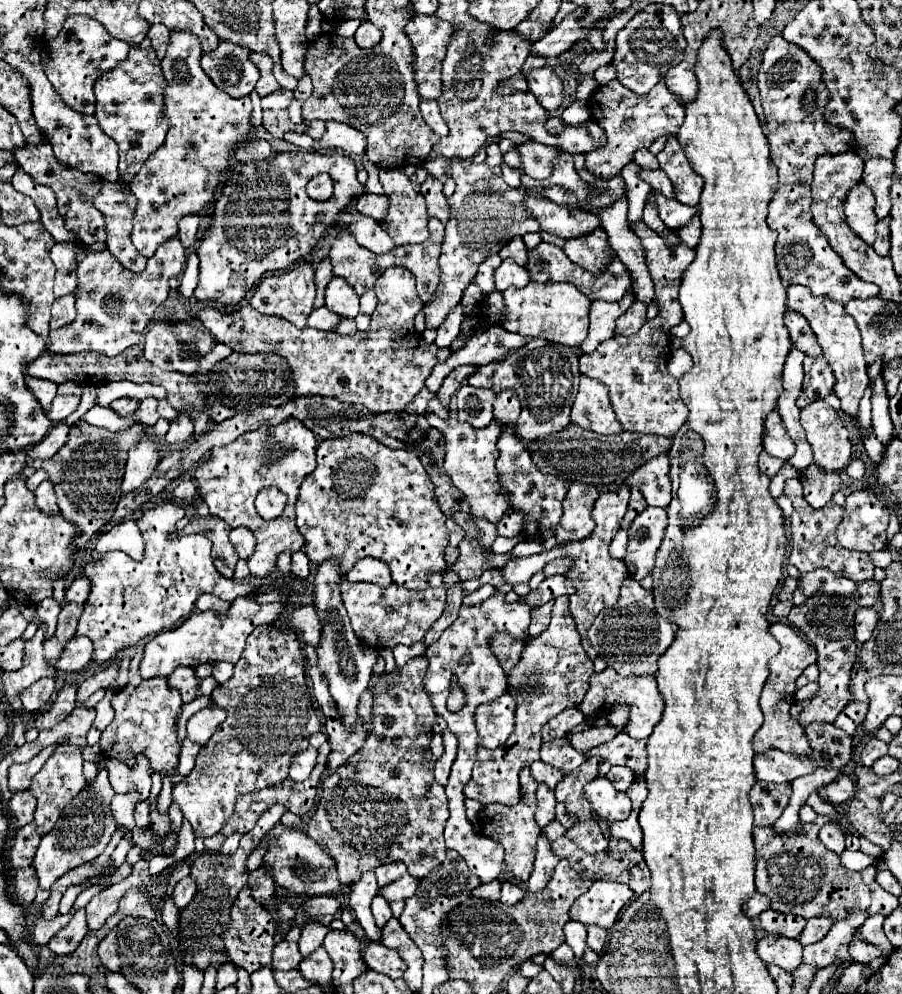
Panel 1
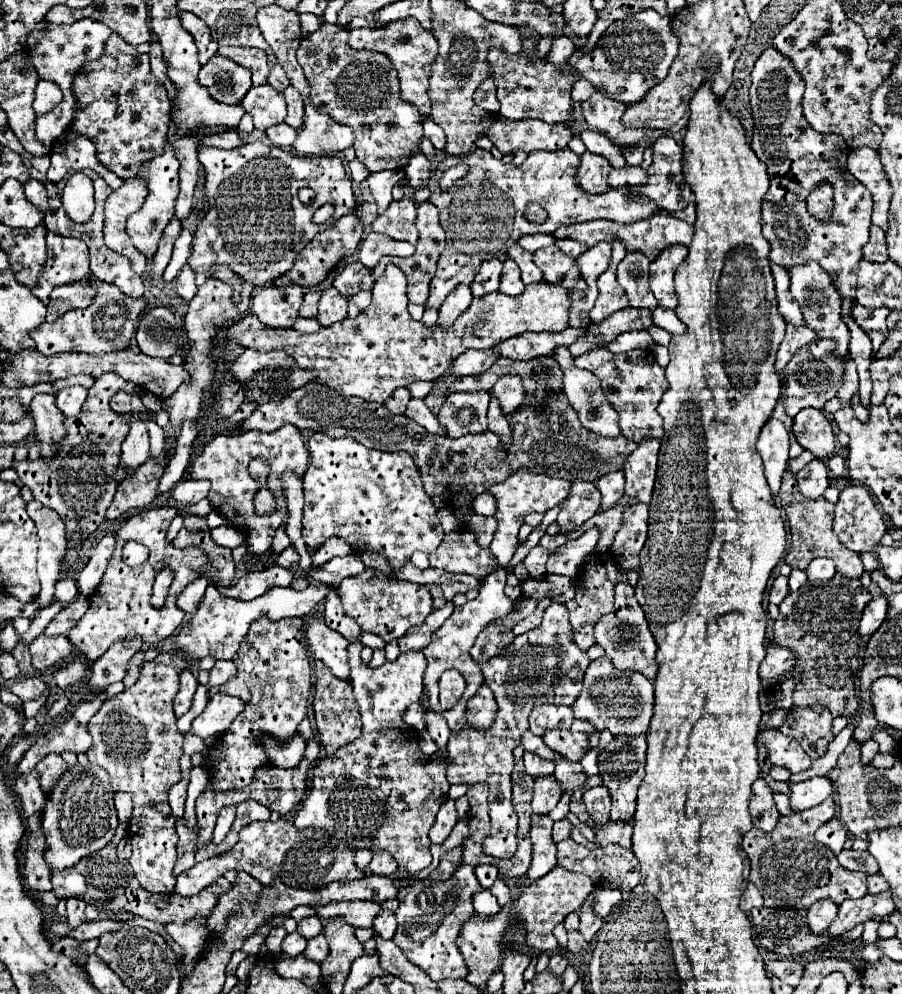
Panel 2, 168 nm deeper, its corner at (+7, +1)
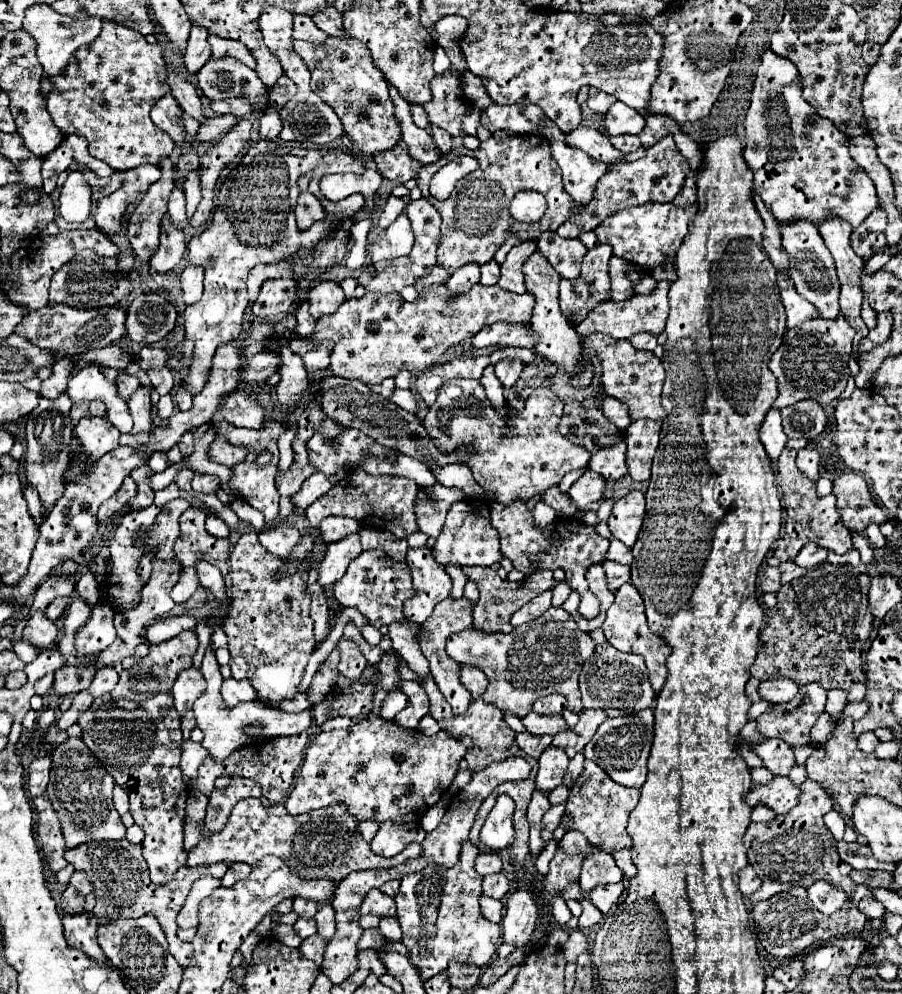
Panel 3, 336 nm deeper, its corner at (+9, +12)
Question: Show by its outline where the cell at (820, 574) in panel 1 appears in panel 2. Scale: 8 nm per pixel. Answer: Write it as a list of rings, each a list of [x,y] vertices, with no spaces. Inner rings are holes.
[[[815,558],[807,566],[807,582],[827,582],[835,576],[835,562],[829,558]]]

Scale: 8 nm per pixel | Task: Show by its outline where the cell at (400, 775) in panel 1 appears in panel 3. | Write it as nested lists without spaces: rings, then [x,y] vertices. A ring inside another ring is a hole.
[[[383,655],[383,661],[377,665],[381,679],[375,685],[373,709],[365,723],[341,731],[319,733],[309,743],[303,767],[285,803],[291,815],[331,803],[345,803],[357,821],[373,819],[383,823],[391,819],[395,823],[419,823],[425,811],[443,797],[459,771],[459,761],[465,757],[467,747],[447,735],[445,730],[427,737],[417,729],[403,729],[379,717],[385,695],[399,689],[397,665],[399,659],[395,655]]]

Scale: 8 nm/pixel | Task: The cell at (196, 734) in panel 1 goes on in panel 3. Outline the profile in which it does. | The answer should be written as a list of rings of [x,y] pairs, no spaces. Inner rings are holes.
[[[233,677],[223,681],[221,695],[227,707],[235,707],[237,703],[243,703],[243,701],[257,701],[257,691],[251,687],[251,683],[235,681]]]

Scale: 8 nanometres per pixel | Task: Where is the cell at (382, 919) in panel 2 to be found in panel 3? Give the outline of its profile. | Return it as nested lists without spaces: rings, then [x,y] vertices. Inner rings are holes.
[[[383,917],[379,929],[385,935],[385,939],[391,939],[391,943],[399,943],[401,941],[401,927],[399,927],[399,921],[397,919]]]

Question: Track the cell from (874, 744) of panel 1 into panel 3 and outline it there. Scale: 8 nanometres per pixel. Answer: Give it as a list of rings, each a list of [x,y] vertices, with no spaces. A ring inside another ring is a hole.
[[[863,733],[859,739],[857,739],[857,747],[861,749],[861,751],[865,751],[865,753],[873,753],[875,751],[875,747],[877,747],[877,743],[879,743],[879,739],[875,737],[875,733]]]

